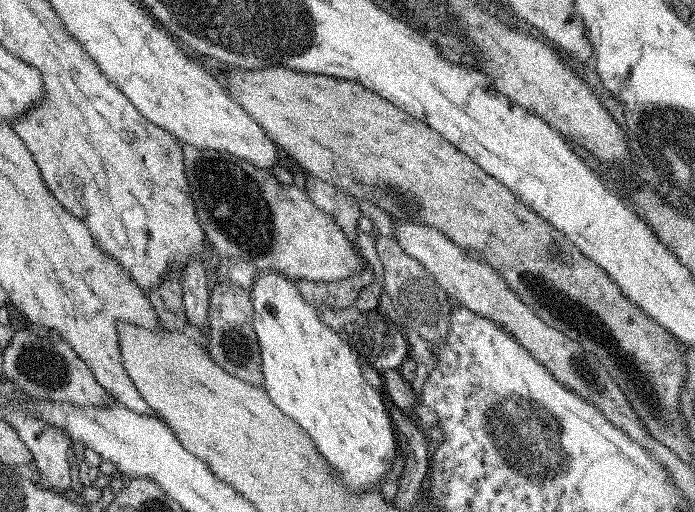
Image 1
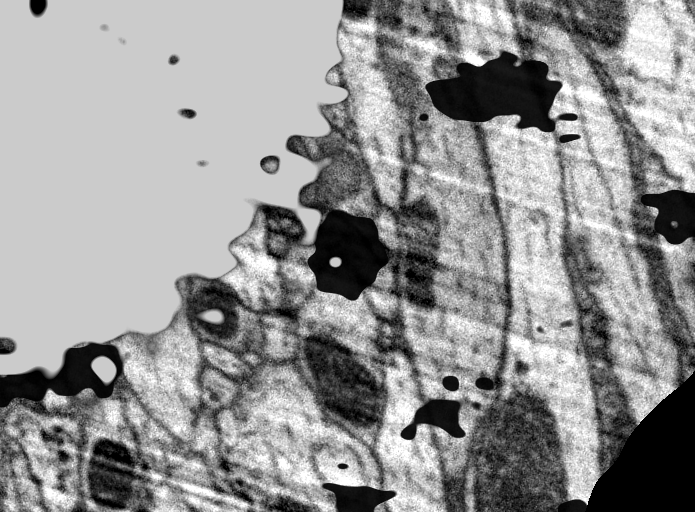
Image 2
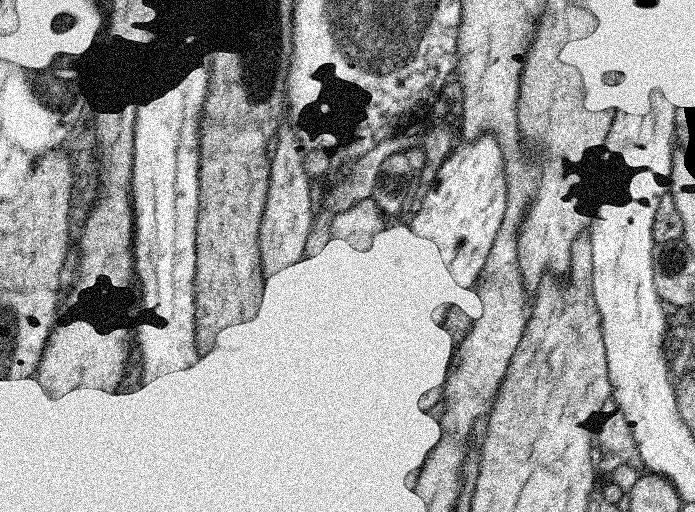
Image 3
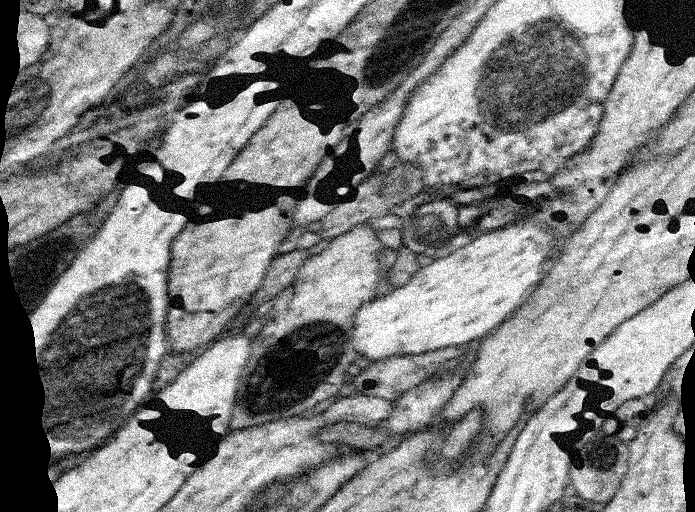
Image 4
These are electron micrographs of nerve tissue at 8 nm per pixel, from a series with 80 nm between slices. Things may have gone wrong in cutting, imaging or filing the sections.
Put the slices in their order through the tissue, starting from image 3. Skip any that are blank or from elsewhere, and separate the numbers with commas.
3, 4, 1, 2

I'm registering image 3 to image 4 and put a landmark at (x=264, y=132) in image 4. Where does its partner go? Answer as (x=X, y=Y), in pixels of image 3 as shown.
(x=206, y=210)

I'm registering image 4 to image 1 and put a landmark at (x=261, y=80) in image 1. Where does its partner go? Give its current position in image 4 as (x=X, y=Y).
(x=170, y=340)

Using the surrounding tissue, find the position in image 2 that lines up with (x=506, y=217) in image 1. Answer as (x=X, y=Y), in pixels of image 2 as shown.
(x=453, y=132)

